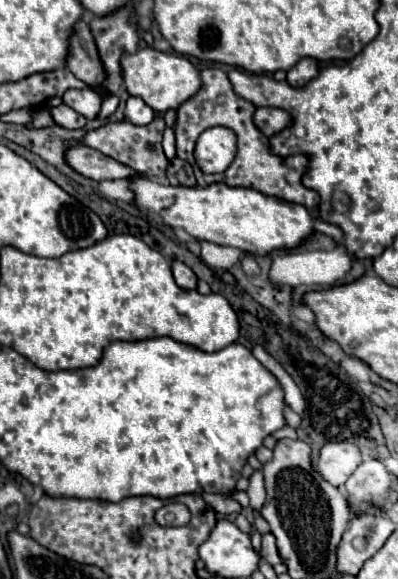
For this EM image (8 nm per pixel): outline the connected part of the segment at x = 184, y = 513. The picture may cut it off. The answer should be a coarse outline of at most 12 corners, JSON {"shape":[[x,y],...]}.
{"shape":[[180,502],[162,506],[154,520],[158,526],[184,526],[190,510]]}

